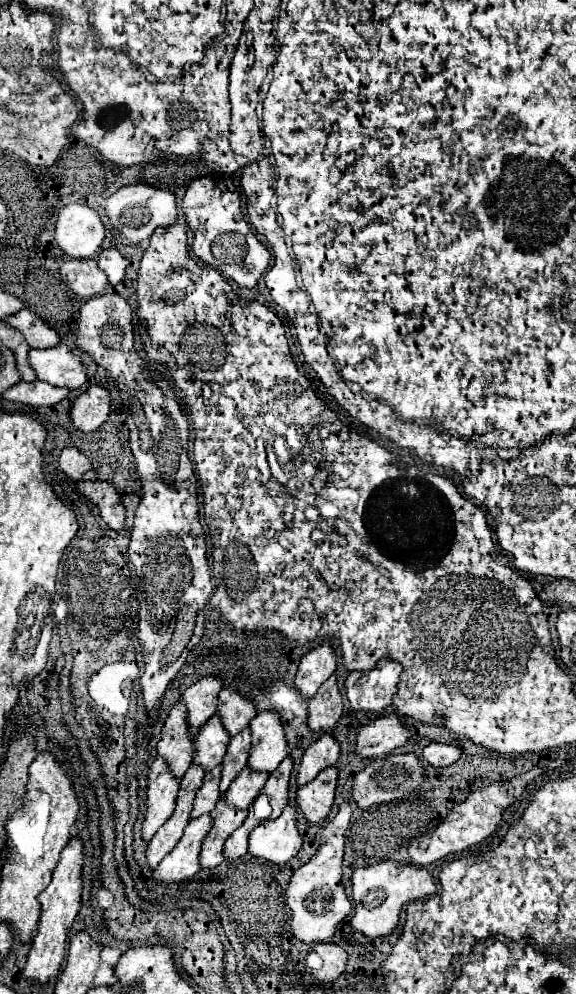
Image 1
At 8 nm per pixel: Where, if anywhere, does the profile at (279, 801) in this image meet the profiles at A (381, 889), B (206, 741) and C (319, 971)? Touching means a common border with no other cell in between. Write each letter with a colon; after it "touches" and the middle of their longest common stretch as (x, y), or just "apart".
A: apart
B: apart
C: apart

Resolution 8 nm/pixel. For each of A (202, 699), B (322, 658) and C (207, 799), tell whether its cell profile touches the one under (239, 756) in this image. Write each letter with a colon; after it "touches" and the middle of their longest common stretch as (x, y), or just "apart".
A: apart
B: apart
C: touches (220, 780)

